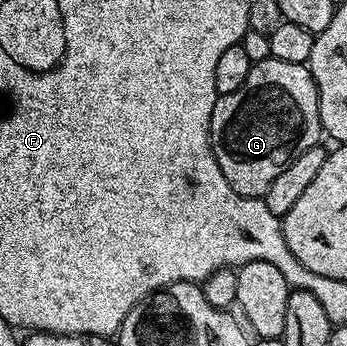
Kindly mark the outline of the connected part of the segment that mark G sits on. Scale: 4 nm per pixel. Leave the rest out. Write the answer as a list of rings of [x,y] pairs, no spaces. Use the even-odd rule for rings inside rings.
[[[276,57],[254,62],[245,83],[237,91],[216,96],[211,116],[211,150],[233,191],[242,197],[262,198],[269,191],[269,183],[309,147],[320,144],[323,128],[319,122],[319,100],[313,75],[306,65],[285,63]]]

